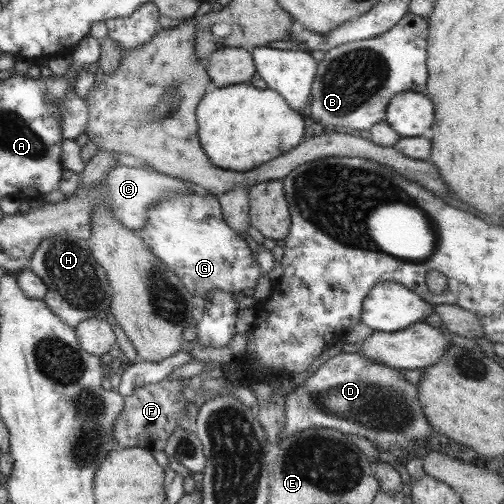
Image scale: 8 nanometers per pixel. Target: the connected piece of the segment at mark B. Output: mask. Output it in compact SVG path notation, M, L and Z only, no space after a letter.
M408 12L399 19L399 22L395 23L395 26L383 32L383 34L375 35L374 38L367 38L363 41L355 40L355 42L345 42L345 44L335 46L335 48L331 48L331 50L325 51L323 60L316 65L315 79L313 80L310 90L310 103L305 113L312 118L315 123L321 126L327 126L331 131L348 131L351 133L354 130L369 130L376 122L383 120L387 104L391 101L391 97L406 91L415 93L423 93L425 91L428 76L425 64L427 30L428 23L423 20L423 17Z

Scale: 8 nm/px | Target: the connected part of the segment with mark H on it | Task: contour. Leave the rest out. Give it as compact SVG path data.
M47 237L38 244L27 264L27 268L46 286L42 301L49 311L73 329L83 320L103 317L108 312L105 308L110 304L112 288L90 251L88 242L77 237Z

